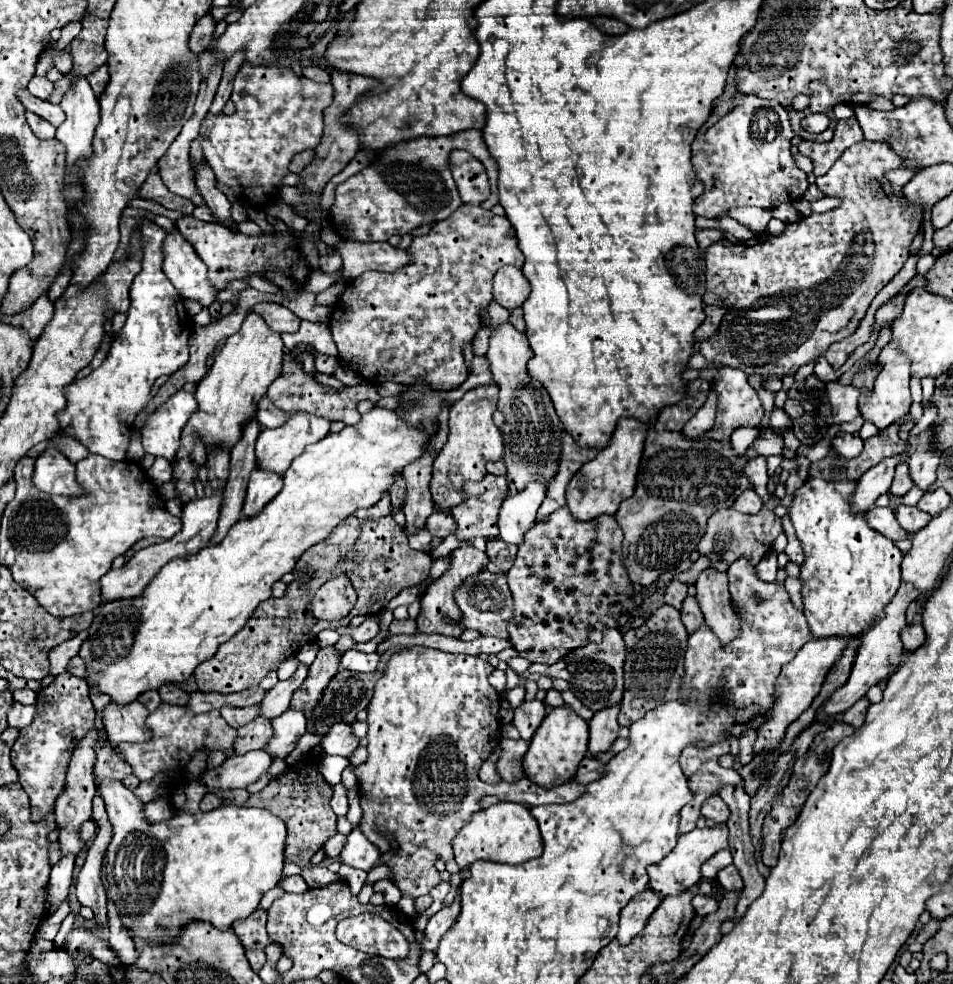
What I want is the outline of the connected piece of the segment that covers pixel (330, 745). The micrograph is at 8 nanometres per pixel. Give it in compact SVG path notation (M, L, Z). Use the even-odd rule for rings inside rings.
M347 722L333 724L333 728L321 740L321 748L325 750L325 754L341 754L345 758L349 758L357 746L359 738L353 734L351 724Z

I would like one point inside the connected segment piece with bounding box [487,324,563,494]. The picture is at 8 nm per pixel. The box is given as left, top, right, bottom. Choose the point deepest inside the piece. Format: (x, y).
(532, 432)

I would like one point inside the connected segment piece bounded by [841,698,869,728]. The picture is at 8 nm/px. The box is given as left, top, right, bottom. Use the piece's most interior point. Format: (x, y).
(855, 716)

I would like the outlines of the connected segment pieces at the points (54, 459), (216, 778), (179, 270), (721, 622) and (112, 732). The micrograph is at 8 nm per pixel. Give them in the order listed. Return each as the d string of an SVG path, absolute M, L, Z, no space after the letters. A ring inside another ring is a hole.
M53 444L41 454L35 462L33 484L47 494L63 494L63 496L81 496L83 488L75 478L75 464L69 462L59 448Z
M263 750L247 752L243 756L229 756L219 768L205 770L199 776L199 782L207 786L207 792L215 790L231 790L231 788L247 788L259 776L263 776L271 766L271 756Z
M181 232L167 234L163 240L163 272L181 298L197 300L203 306L211 306L211 302L215 302L217 294L207 280L207 266Z
M713 568L701 572L697 580L697 602L705 616L705 624L713 630L713 634L727 646L731 640L739 636L739 614L731 608L727 574L721 574Z
M131 702L123 708L109 704L103 712L103 724L109 736L109 742L149 742L153 736L145 726L149 710L141 702Z

